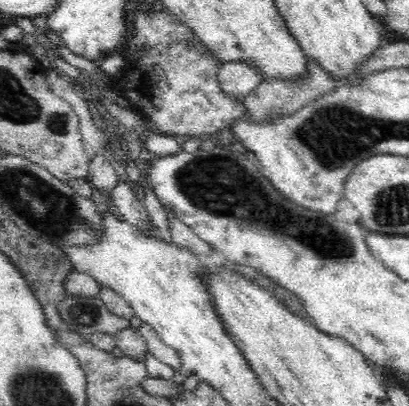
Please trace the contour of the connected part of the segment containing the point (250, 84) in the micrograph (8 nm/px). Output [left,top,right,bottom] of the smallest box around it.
[216,60,264,99]

